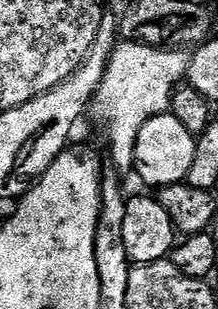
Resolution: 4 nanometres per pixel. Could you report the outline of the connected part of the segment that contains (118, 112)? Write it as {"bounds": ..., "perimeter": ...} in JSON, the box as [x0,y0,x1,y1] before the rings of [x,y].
{"bounds":[92,40,190,170],"perimeter":[[[119,40],[115,45],[104,79],[94,96],[92,113],[94,109],[95,119],[102,121],[106,128],[116,168],[133,170],[140,127],[144,127],[148,119],[170,112],[172,95],[186,81],[190,56],[189,52],[181,49],[154,49],[137,41]]]}

